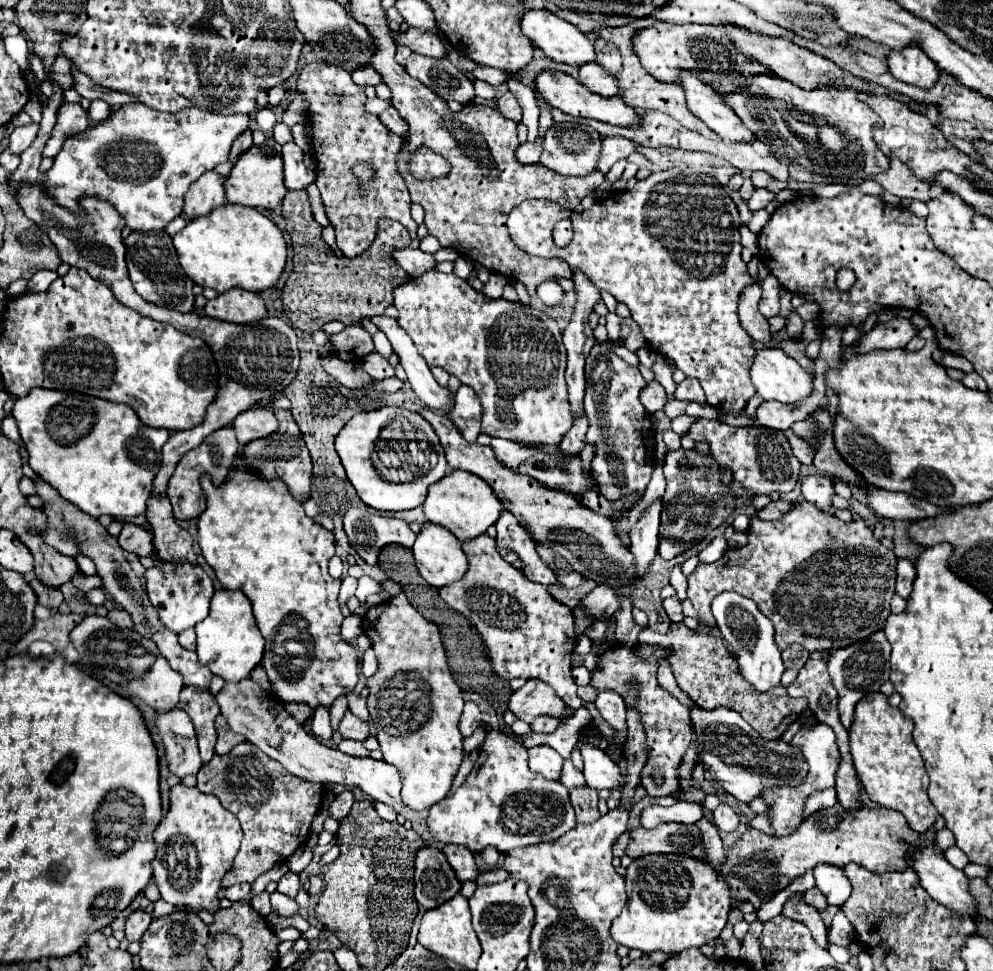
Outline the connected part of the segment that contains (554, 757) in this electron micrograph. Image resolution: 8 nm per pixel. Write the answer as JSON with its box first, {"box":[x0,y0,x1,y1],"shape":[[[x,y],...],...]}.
{"box":[527,745,561,781],"shape":[[[539,745],[539,747],[527,749],[527,753],[529,753],[529,767],[533,773],[541,773],[547,781],[559,781],[561,755],[555,749],[547,745]]]}

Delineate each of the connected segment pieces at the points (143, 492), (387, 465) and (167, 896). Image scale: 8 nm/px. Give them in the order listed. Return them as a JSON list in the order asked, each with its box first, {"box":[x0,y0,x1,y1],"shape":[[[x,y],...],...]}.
[{"box":[13,387,171,519],"shape":[[[41,387],[31,389],[31,393],[15,401],[13,417],[17,419],[21,439],[25,441],[31,469],[57,487],[67,501],[93,517],[109,515],[113,519],[133,519],[145,513],[151,497],[151,483],[161,463],[161,447],[171,431],[143,425],[129,405]]]},{"box":[335,407,447,511],"shape":[[[381,407],[359,413],[339,431],[335,449],[363,503],[377,511],[405,511],[423,505],[427,487],[447,473],[447,461],[433,427],[415,411]]]},{"box":[153,783,241,913],"shape":[[[183,783],[171,789],[171,805],[167,815],[161,819],[161,825],[153,833],[157,845],[157,855],[153,859],[153,879],[161,891],[161,899],[173,905],[189,905],[193,909],[203,909],[217,913],[219,909],[219,889],[225,873],[233,867],[233,857],[237,855],[241,843],[241,825],[233,813],[229,813],[213,795],[201,793],[197,787],[185,787]]]}]

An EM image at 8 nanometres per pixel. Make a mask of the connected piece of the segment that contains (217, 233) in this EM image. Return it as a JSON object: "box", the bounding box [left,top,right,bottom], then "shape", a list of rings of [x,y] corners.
{"box":[173,203,287,293],"shape":[[[225,203],[205,217],[191,219],[185,229],[173,237],[179,263],[193,283],[225,293],[233,287],[245,291],[263,291],[273,287],[287,263],[287,243],[281,229],[255,207]]]}

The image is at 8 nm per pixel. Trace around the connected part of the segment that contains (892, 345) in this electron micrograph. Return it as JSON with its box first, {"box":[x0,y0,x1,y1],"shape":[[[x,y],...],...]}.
{"box":[859,317,919,353],"shape":[[[895,317],[887,323],[879,323],[873,331],[869,331],[861,343],[859,343],[859,353],[867,353],[871,349],[897,349],[905,347],[915,335],[919,335],[919,327],[911,323],[911,319],[905,317]]]}

